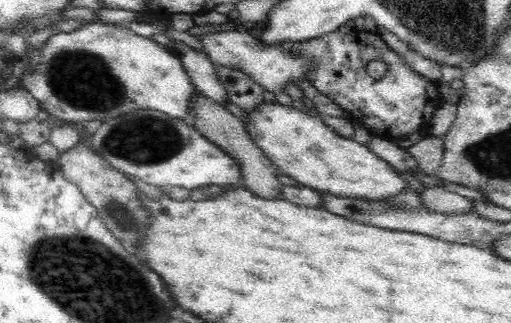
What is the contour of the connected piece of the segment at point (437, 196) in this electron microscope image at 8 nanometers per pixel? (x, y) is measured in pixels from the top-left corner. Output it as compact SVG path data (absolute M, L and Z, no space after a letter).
M444 187L425 189L420 195L420 202L426 210L434 213L460 214L474 212L474 201L462 197Z

